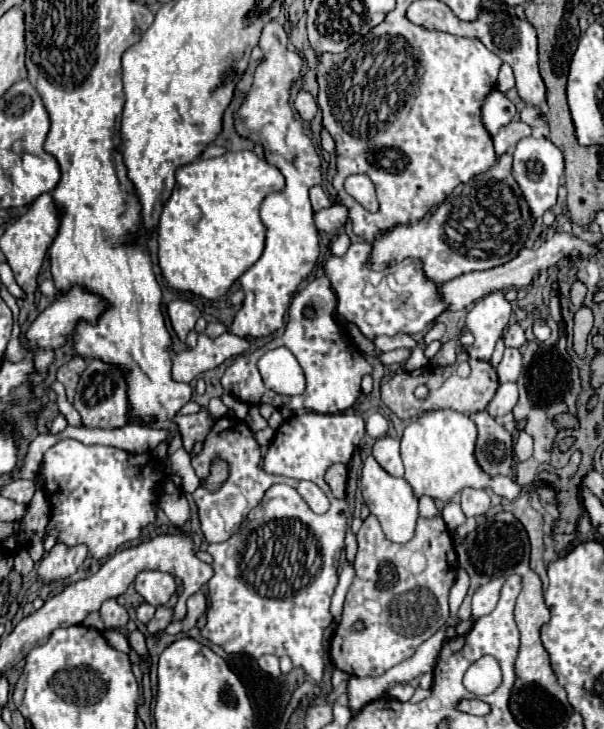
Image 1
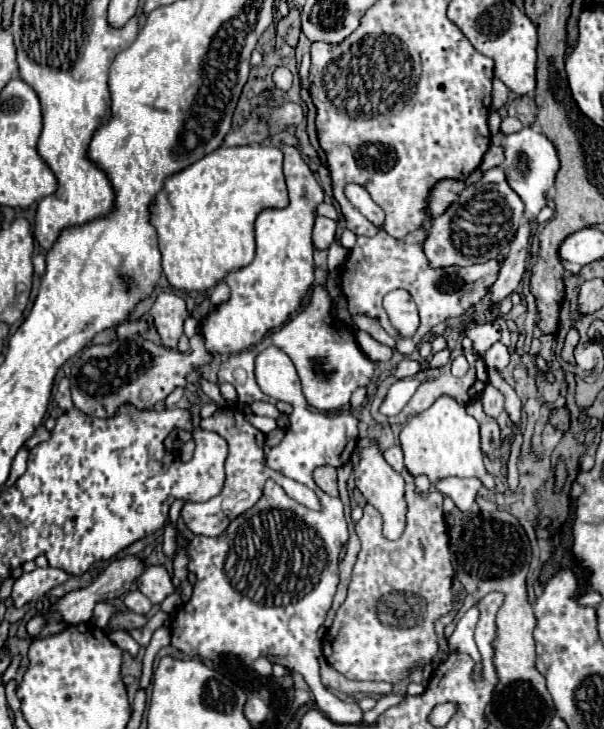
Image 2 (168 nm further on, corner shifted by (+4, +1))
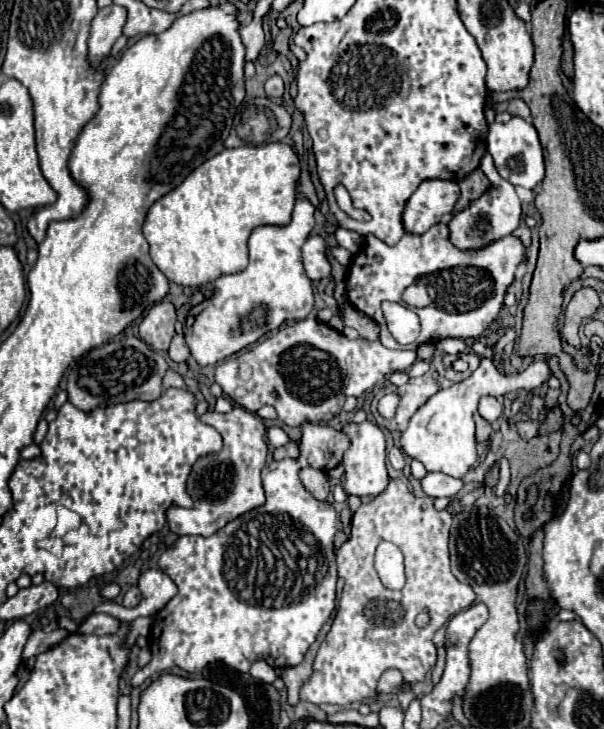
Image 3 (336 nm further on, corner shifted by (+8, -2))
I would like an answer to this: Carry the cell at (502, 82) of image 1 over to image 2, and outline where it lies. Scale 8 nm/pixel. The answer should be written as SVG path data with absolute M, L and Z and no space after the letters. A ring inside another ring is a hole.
M495 78L493 80L493 104L491 104L491 108L493 110L501 110L505 106L505 102L507 102L507 96L509 96L507 86L501 80Z

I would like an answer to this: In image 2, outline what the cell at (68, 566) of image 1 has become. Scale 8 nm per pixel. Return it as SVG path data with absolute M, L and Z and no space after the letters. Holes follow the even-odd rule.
M35 568L33 572L29 574L23 574L19 580L15 580L13 584L13 592L11 592L11 598L13 598L13 606L15 608L21 608L29 602L35 602L39 598L43 598L51 588L63 584L65 580L69 578L69 574L61 568Z

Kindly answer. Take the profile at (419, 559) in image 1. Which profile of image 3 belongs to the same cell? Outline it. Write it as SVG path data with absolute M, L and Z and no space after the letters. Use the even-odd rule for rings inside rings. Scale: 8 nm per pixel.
M391 479L389 487L383 491L383 495L377 495L373 501L361 505L351 521L351 539L341 545L337 551L337 571L339 577L345 577L345 587L337 605L336 615L331 625L331 631L327 633L325 641L321 643L315 663L313 663L313 675L311 679L301 687L301 699L311 701L315 705L349 705L357 701L365 701L369 697L375 697L375 687L387 669L399 669L405 683L413 685L425 677L427 671L435 667L437 653L433 645L433 635L437 629L441 629L453 615L467 609L475 601L475 593L469 585L459 583L451 569L449 569L449 527L451 527L451 515L449 511L437 511L433 507L433 499L423 495L417 497L413 491L405 485L401 479ZM381 541L395 543L403 557L405 557L405 575L407 583L403 589L393 591L383 587L375 567L373 567L373 555ZM427 609L431 615L431 621L427 627L419 629L415 625L415 617Z

